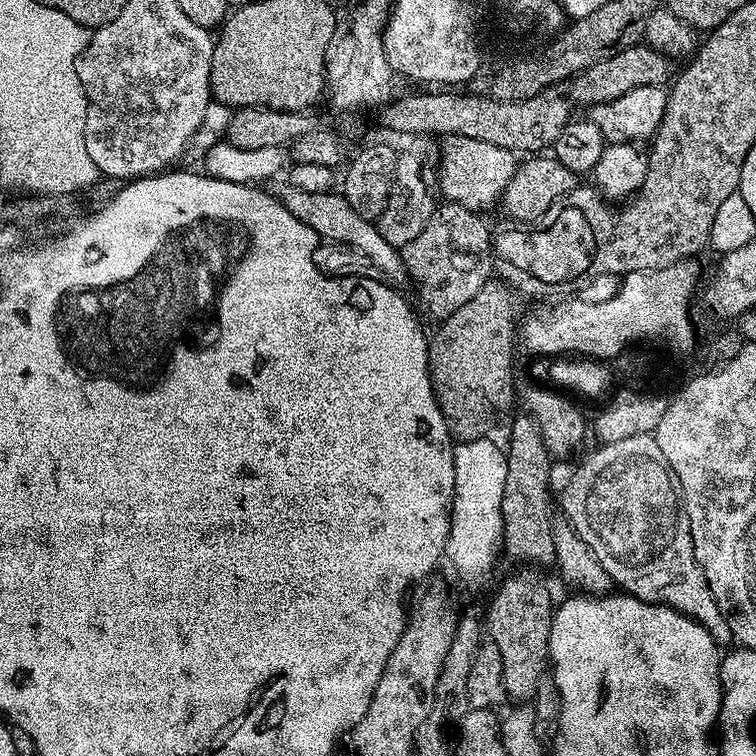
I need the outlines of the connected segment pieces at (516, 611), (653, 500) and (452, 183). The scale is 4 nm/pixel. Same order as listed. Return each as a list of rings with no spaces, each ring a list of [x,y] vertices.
[[[520,566],[513,576],[508,576],[500,584],[500,589],[492,596],[486,612],[486,632],[490,640],[498,646],[502,656],[502,678],[505,697],[516,702],[531,697],[539,680],[546,676],[550,668],[548,643],[554,611],[554,599],[539,567]]]
[[[655,435],[622,438],[618,442],[600,444],[597,449],[577,466],[576,473],[569,478],[560,496],[560,504],[568,515],[565,516],[567,523],[571,524],[578,538],[586,542],[617,589],[651,604],[667,604],[683,616],[698,621],[716,639],[717,644],[731,645],[734,637],[730,626],[714,602],[706,574],[694,554],[690,518],[684,509],[684,493]]]
[[[453,136],[445,139],[443,144],[444,169],[440,172],[439,195],[444,195],[445,201],[473,210],[484,210],[480,208],[495,205],[514,178],[518,167],[517,153],[494,146],[494,142],[482,142],[465,136]]]

